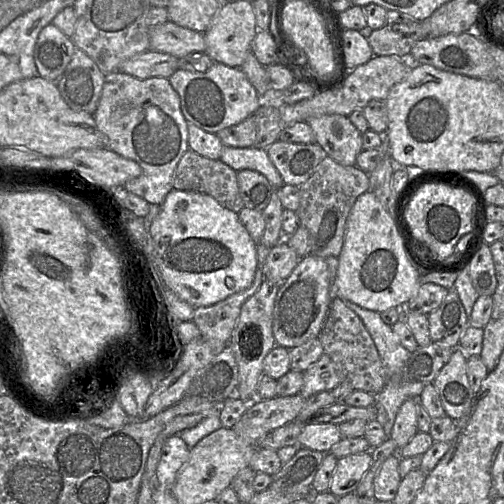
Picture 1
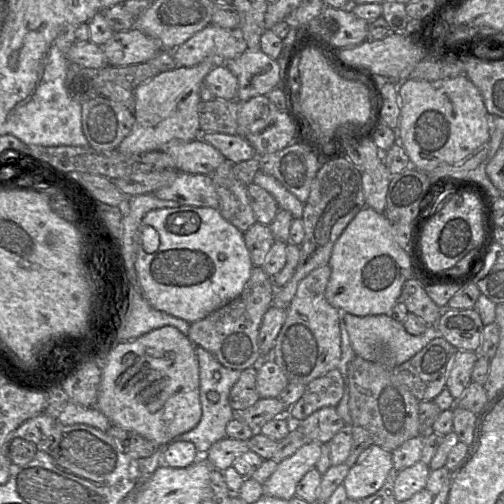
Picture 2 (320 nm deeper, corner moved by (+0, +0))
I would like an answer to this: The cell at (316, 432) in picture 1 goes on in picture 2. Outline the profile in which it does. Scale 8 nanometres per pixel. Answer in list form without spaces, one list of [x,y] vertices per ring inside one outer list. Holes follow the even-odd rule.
[[[307,441],[294,454],[278,463],[275,471],[263,484],[263,495],[290,500],[302,477],[315,468],[321,456],[322,444]]]

